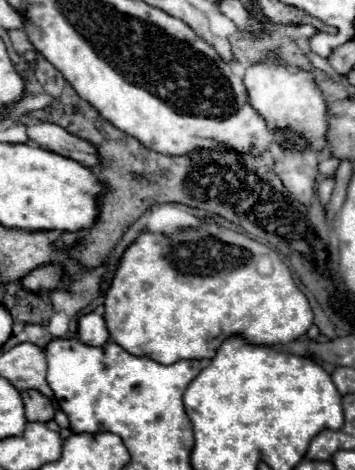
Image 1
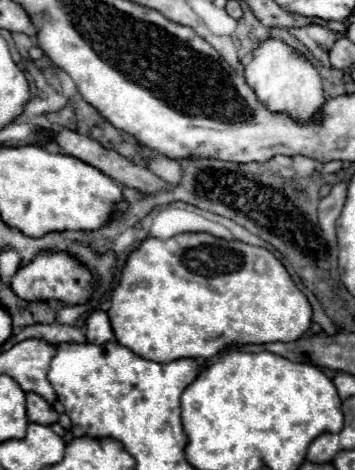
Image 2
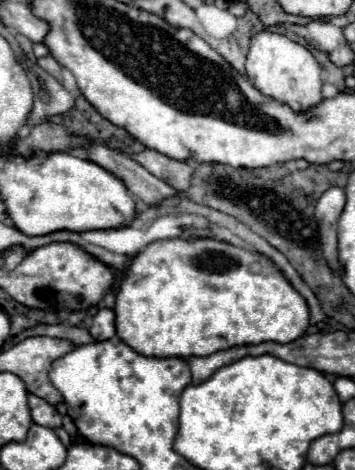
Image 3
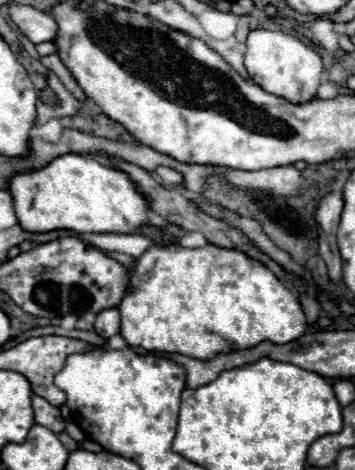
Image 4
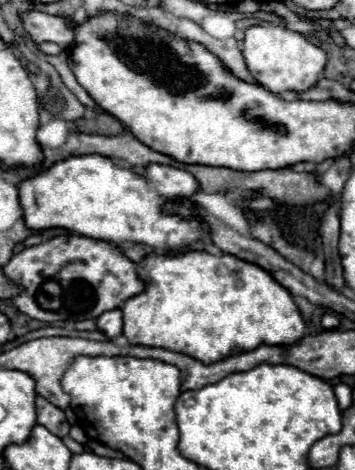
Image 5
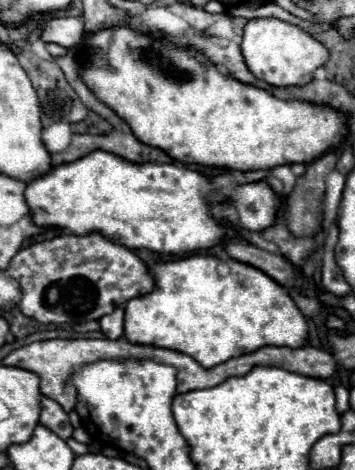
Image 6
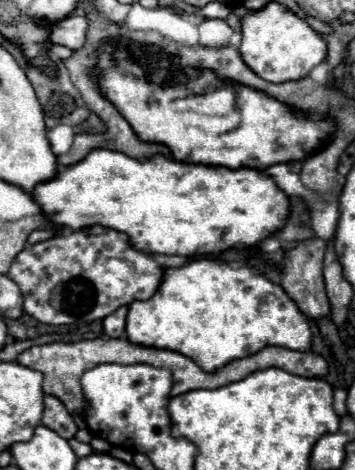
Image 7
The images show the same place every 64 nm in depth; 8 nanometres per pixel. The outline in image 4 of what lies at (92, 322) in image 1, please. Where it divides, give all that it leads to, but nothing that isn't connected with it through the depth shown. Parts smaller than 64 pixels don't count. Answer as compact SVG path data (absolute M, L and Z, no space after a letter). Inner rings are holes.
M106 308L96 316L94 332L98 336L102 336L104 340L108 340L114 334L118 334L118 330L120 330L120 314L118 314L116 308Z

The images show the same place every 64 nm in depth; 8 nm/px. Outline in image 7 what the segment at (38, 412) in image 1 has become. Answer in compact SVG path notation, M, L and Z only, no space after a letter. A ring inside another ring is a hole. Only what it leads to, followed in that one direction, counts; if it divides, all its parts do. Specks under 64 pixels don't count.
M44 396L42 424L48 426L50 430L54 430L56 434L60 434L66 440L74 438L74 434L78 430L76 424L74 424L74 420L72 420L72 416L64 408L64 404L60 400L56 400L54 396Z

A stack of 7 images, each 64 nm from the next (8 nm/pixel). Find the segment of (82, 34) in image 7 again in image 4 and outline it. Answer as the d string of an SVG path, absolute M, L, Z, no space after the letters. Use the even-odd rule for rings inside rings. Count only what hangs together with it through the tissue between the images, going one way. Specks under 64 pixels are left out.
M10 2L8 16L18 26L18 30L34 44L48 42L56 36L56 22L52 20L52 16L48 12Z

